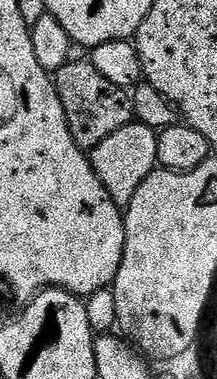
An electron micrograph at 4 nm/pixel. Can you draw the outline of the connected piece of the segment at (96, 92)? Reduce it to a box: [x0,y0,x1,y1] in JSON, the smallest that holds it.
[54,58,134,150]

